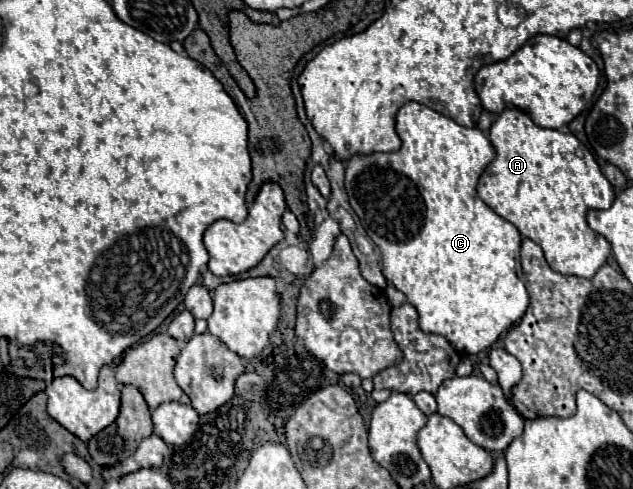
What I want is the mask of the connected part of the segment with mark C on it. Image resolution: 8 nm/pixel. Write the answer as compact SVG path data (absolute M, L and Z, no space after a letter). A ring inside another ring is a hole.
M408 102L404 104L398 114L396 114L396 132L402 140L402 148L398 152L390 152L390 154L370 154L370 156L354 156L348 160L346 164L346 192L350 198L350 206L354 208L354 212L358 214L366 234L374 240L374 244L380 248L382 252L382 274L384 278L396 286L396 290L400 290L406 300L418 310L420 316L420 330L430 332L430 334L440 334L444 336L458 352L462 354L478 354L482 350L486 350L490 344L494 344L498 340L498 336L508 330L514 322L518 322L526 308L528 308L528 292L524 286L524 274L520 268L520 232L518 228L504 220L502 216L498 216L492 208L488 208L478 196L476 196L476 184L478 178L482 174L482 170L494 160L496 152L494 146L490 144L490 140L478 130L478 128L464 128L460 124L456 124L452 118L424 106L418 102Z

